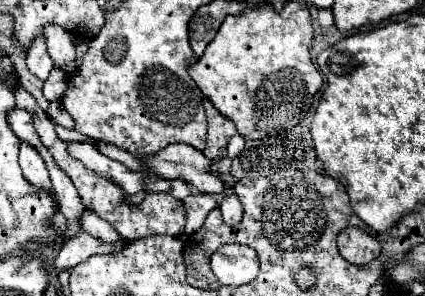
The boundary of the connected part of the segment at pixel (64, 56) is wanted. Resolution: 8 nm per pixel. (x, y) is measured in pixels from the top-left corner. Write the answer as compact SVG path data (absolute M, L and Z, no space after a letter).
M47 25L45 27L45 37L47 37L49 55L55 61L57 69L75 61L75 45L71 41L73 35L67 29L61 29L59 25Z

